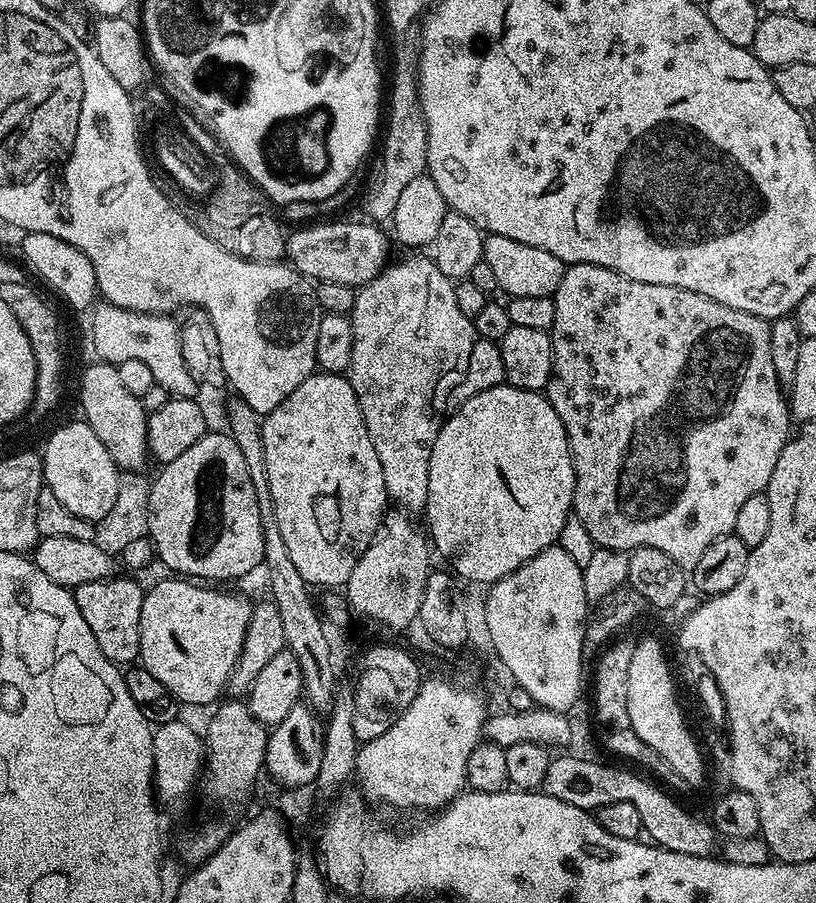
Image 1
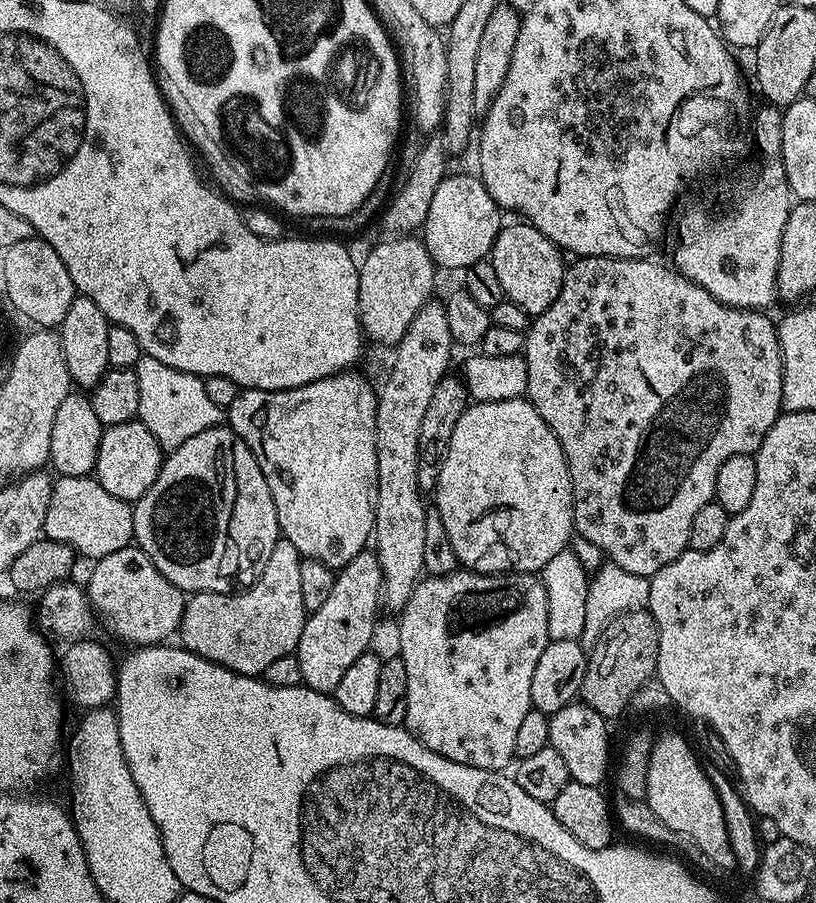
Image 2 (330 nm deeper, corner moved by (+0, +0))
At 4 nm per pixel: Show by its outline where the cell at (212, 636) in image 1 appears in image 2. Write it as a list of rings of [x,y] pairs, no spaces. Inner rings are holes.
[[[276,541],[274,554],[266,562],[266,570],[251,588],[235,592],[198,592],[187,597],[184,613],[180,619],[178,640],[188,651],[198,654],[215,664],[226,666],[243,676],[263,677],[266,666],[283,656],[291,656],[302,638],[306,613],[302,602],[302,557],[290,541]]]

